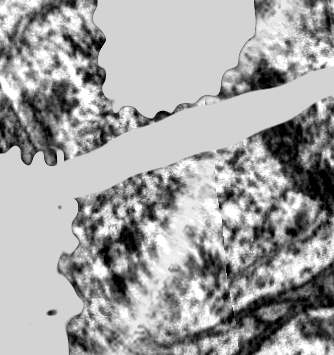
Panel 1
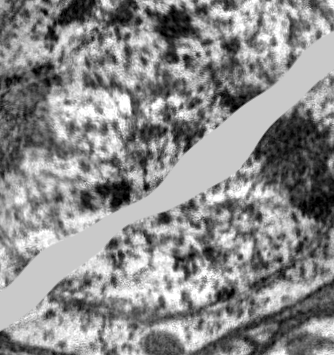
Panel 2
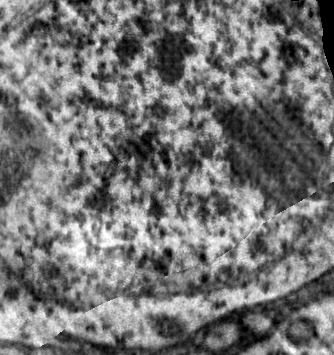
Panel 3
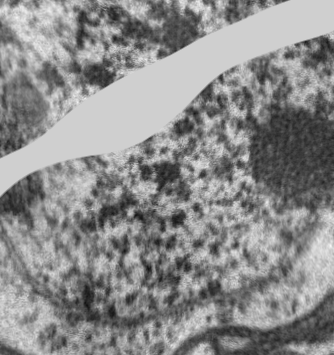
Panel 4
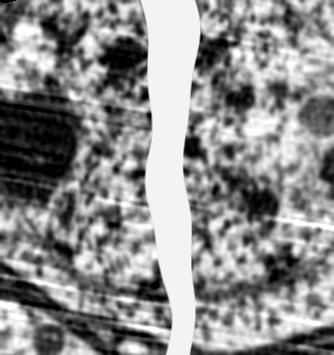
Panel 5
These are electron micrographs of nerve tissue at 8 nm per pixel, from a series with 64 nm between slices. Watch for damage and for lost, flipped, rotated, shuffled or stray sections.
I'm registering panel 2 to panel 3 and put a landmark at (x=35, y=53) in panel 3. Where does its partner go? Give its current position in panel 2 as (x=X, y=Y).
(x=41, y=31)

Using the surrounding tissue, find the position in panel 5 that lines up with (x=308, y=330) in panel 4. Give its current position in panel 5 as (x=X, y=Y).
(x=28, y=301)

